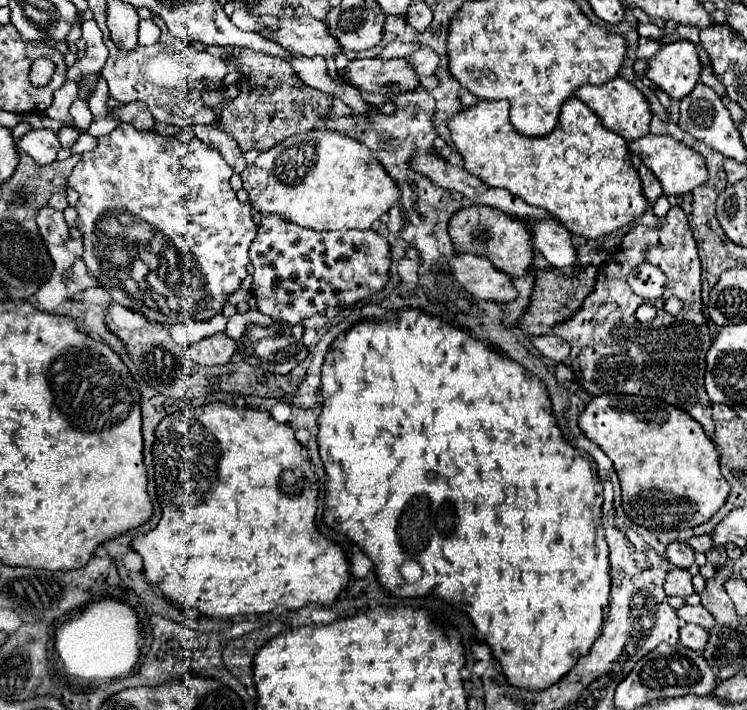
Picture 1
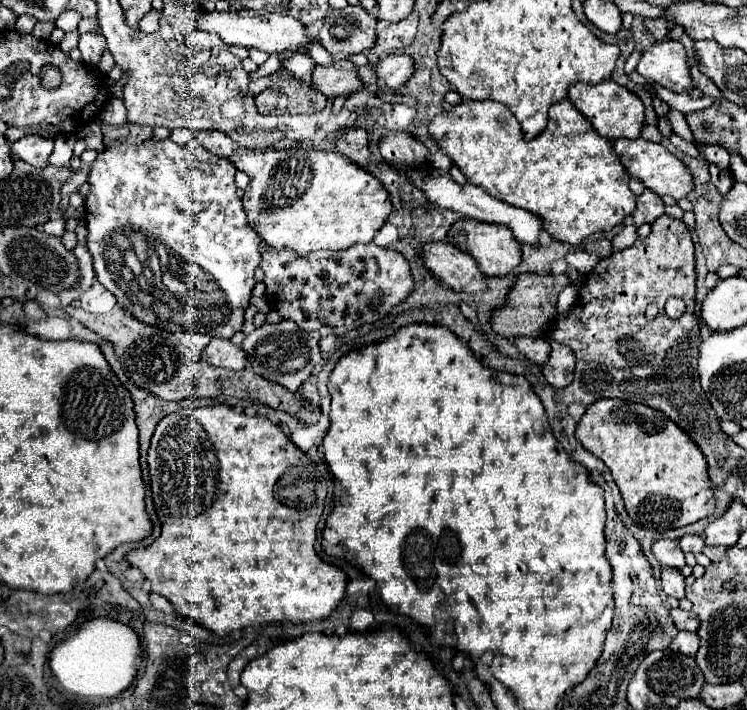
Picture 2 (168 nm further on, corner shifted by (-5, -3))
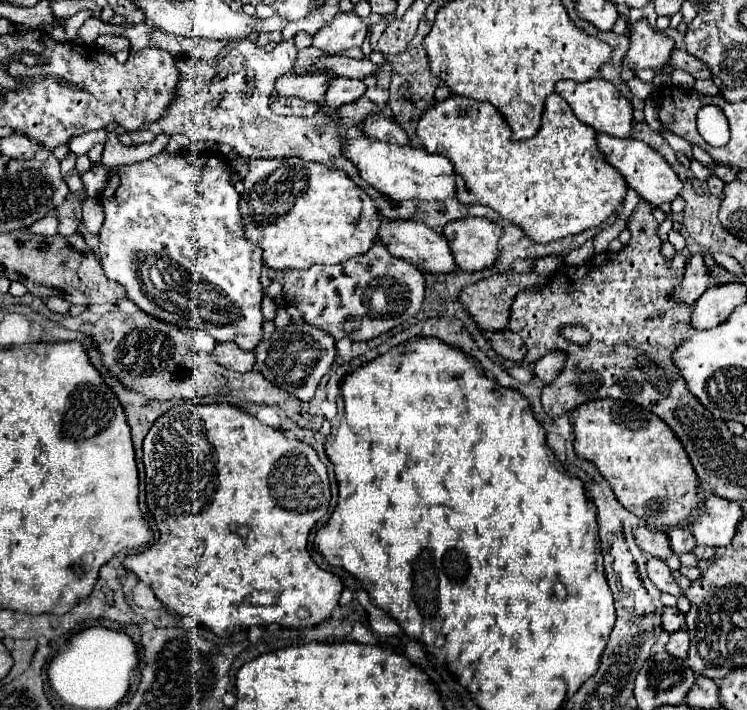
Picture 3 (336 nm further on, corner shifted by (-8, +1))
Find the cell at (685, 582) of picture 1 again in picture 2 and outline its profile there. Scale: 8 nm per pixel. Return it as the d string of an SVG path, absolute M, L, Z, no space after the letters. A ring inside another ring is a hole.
M663 568L661 570L661 590L667 596L673 596L677 600L685 598L685 578L677 568Z

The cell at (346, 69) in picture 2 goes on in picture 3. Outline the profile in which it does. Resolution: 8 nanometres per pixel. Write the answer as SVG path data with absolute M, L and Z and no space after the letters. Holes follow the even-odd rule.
M300 74L300 76L282 76L275 82L274 94L276 96L296 96L308 102L320 102L328 90L332 76L328 74Z

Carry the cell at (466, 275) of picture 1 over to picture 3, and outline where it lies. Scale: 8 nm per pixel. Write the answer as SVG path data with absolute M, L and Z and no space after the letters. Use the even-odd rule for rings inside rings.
M380 220L380 228L378 228L378 240L386 246L386 250L396 256L402 258L414 266L418 266L420 270L424 270L426 274L448 274L456 270L454 258L450 256L452 252L448 250L448 242L442 238L442 234L434 232L432 228L428 228L426 224L418 222L418 220Z

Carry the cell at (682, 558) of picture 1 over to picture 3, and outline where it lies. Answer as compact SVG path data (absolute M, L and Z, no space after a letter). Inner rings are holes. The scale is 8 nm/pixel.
M638 526L632 530L632 534L638 548L646 556L656 556L656 558L666 560L672 554L672 550L668 550L668 538L664 538L664 532L654 532L646 526Z

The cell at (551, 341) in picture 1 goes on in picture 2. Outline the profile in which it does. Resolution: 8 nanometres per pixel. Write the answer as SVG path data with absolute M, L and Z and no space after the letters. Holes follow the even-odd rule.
M517 338L515 340L515 346L517 350L521 350L529 360L533 360L535 364L545 364L549 360L549 354L551 354L551 344L547 338Z

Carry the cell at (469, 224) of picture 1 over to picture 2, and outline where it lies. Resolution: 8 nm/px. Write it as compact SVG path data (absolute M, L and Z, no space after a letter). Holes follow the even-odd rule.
M461 218L457 220L451 230L447 232L447 240L471 254L477 264L479 264L479 270L485 274L485 276L509 276L521 262L521 244L513 238L509 226L501 226L501 224L485 224L485 222L479 222L479 220L473 220L473 218Z

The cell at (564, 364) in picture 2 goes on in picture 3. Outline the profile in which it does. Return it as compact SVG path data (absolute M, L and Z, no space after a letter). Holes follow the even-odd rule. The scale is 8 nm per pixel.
M550 352L534 364L534 376L538 376L544 384L552 384L560 374L560 370L564 368L564 362L566 362L566 354Z

